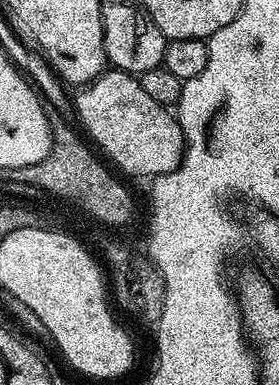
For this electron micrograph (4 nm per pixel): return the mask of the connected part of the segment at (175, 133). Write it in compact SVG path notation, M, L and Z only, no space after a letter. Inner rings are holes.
M110 68L88 85L78 88L76 93L75 113L77 109L80 128L89 132L88 140L118 170L121 168L133 177L152 179L179 168L185 155L181 124L166 106L155 103L155 99L143 91L134 74Z

